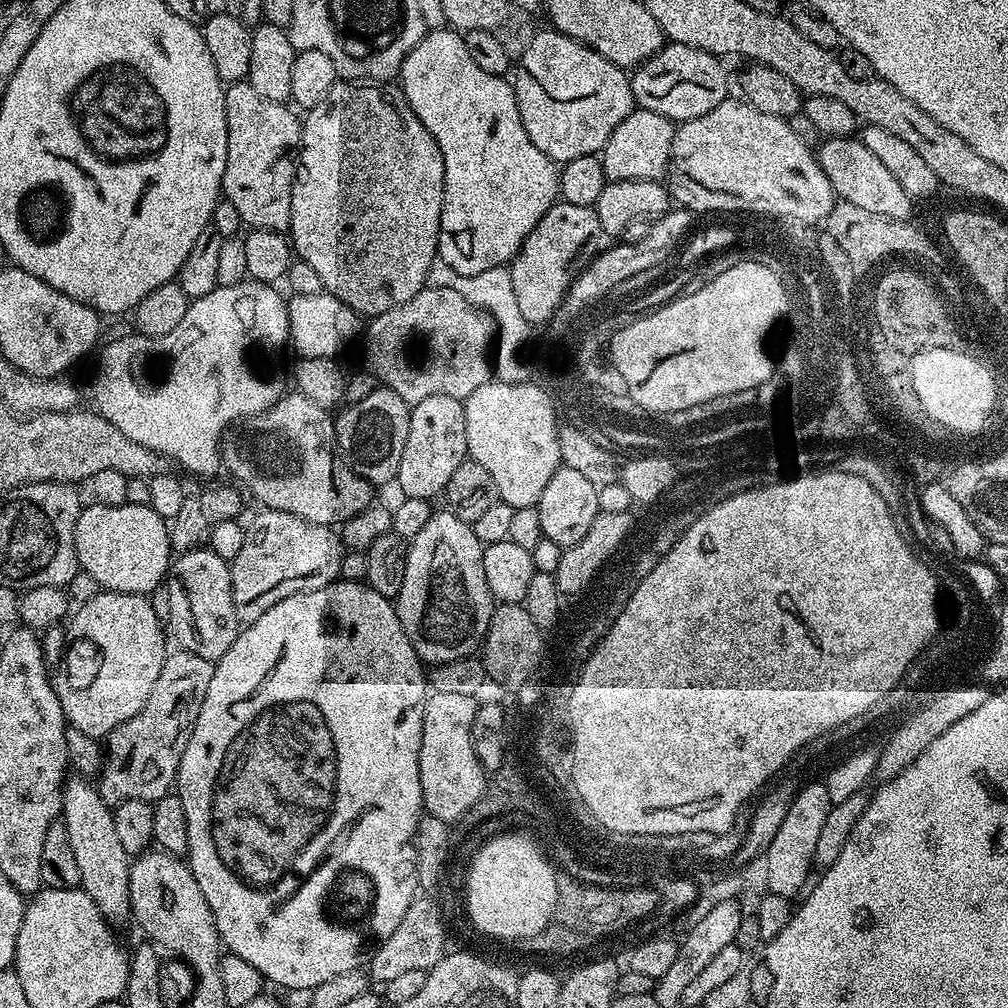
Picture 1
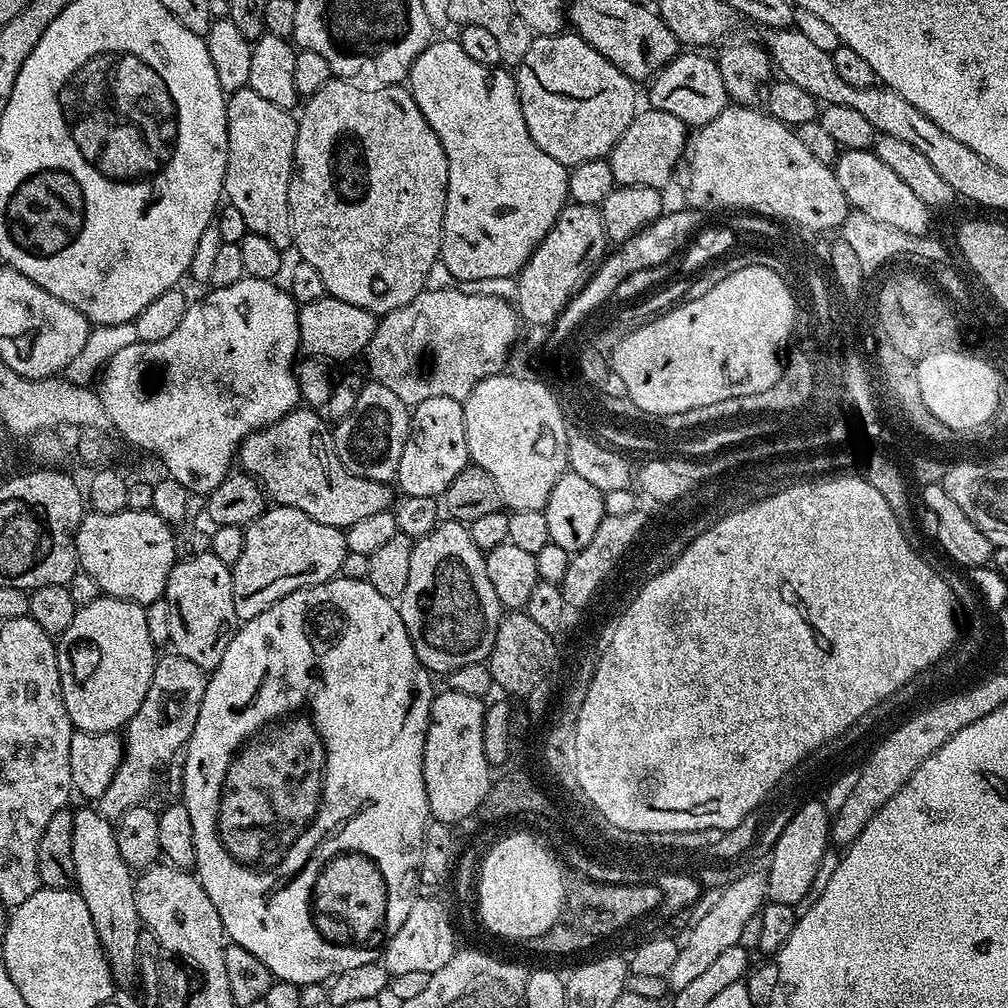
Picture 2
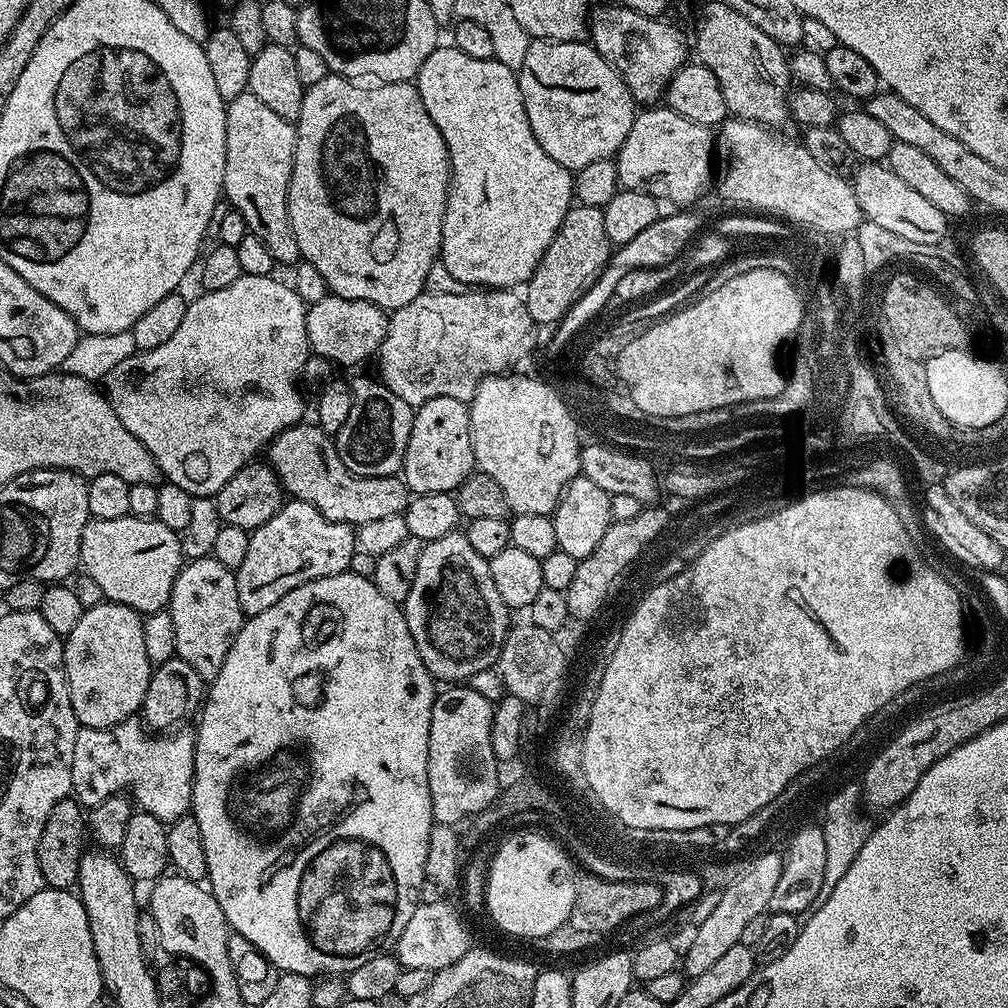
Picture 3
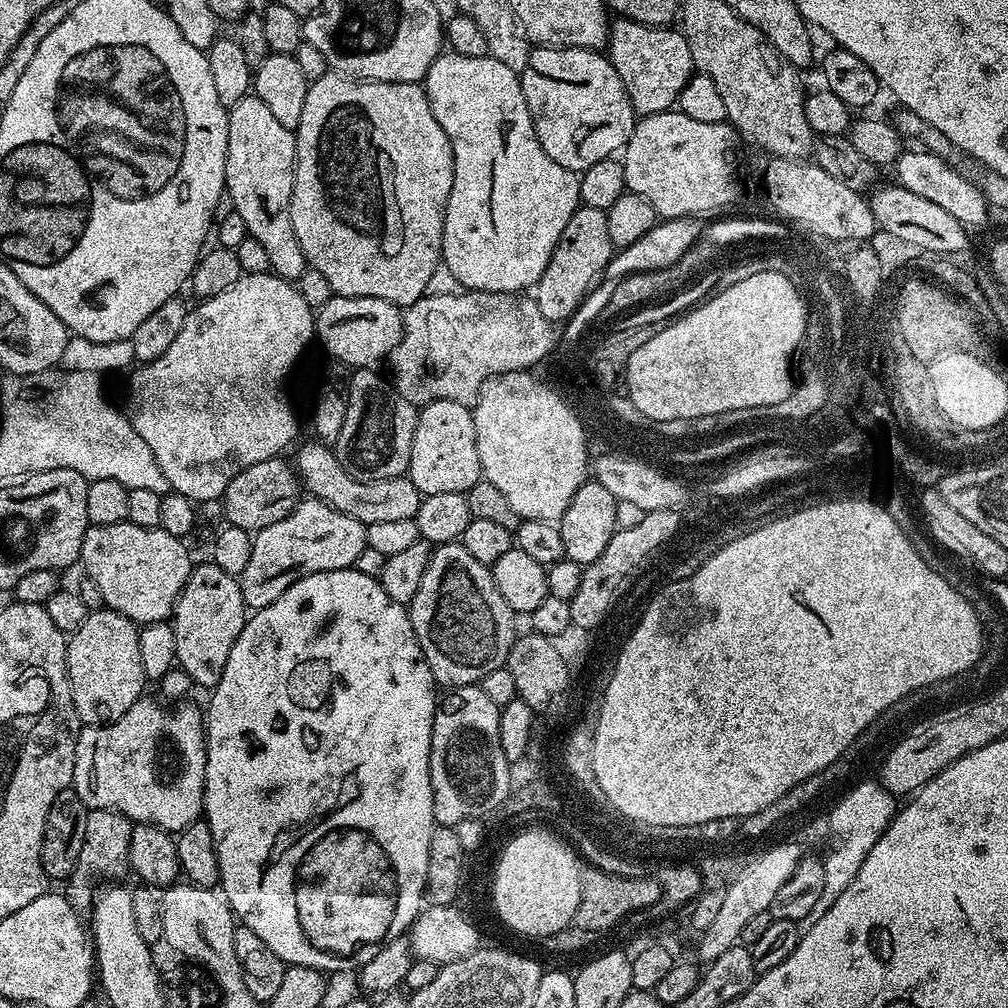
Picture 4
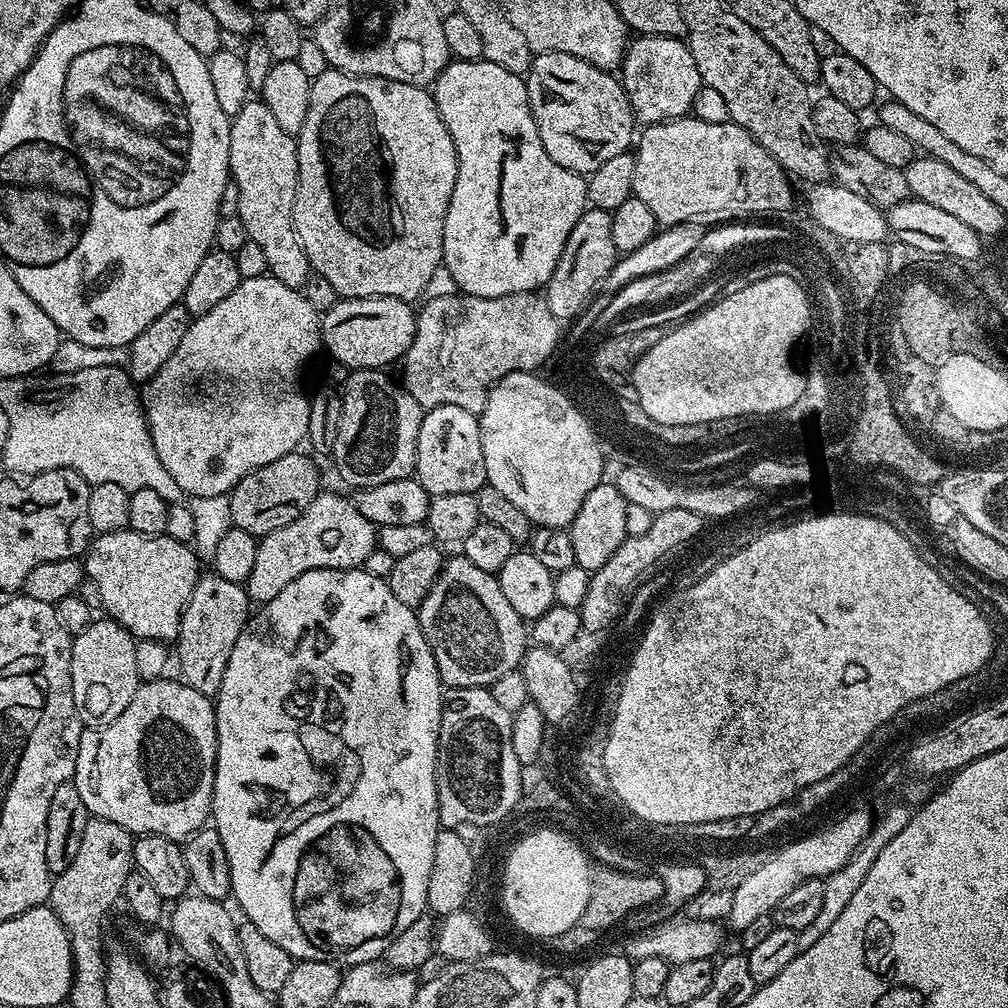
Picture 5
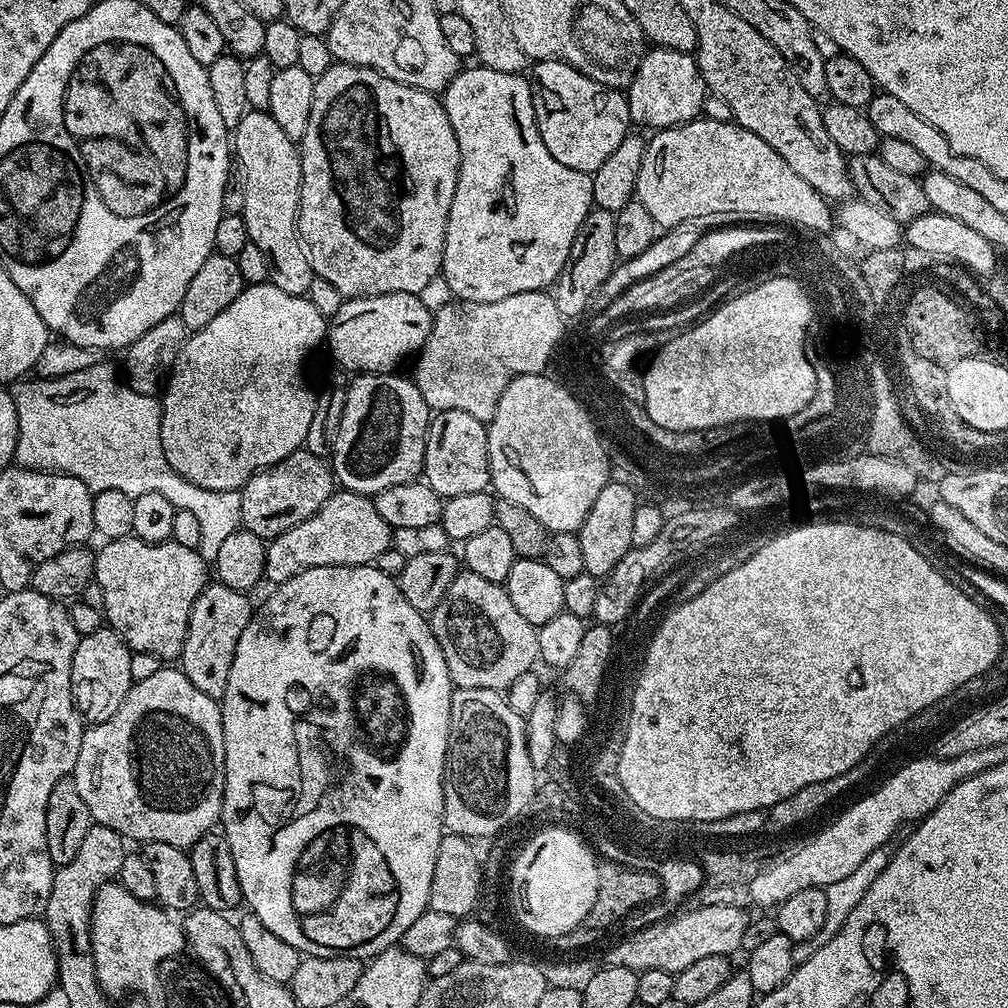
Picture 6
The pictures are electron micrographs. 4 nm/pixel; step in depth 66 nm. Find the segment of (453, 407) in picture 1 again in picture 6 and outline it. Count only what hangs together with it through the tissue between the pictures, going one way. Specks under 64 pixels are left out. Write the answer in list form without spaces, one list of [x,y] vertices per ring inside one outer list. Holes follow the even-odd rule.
[[[462,410],[435,413],[428,421],[422,476],[442,498],[485,491],[492,478],[485,421],[474,418],[471,414],[465,414]]]

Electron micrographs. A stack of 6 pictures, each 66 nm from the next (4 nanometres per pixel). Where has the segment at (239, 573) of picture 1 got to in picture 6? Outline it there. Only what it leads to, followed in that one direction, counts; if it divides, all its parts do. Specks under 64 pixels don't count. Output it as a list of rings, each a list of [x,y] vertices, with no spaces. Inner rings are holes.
[[[336,490],[312,517],[267,541],[264,580],[279,586],[302,568],[371,564],[391,545],[392,529],[378,514],[373,499],[358,492]]]

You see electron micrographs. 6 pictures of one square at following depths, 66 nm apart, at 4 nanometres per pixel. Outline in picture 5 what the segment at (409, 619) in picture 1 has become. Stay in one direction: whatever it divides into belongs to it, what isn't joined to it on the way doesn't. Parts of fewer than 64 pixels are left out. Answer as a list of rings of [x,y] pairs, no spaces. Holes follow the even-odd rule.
[[[463,554],[445,559],[444,569],[438,574],[430,594],[418,609],[420,629],[434,654],[441,685],[448,688],[482,688],[491,686],[502,674],[517,671],[524,663],[524,653],[530,647],[530,632],[526,621],[510,606],[506,594],[502,594],[499,579],[486,570],[478,570]]]

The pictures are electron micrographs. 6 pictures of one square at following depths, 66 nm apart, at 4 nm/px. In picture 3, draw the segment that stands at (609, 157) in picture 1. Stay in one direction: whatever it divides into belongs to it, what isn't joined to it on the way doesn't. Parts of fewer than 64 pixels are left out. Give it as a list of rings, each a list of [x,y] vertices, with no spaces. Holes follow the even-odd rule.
[[[648,106],[637,111],[630,134],[626,134],[614,157],[621,189],[648,192],[661,202],[669,200],[672,206],[695,205],[692,203],[707,190],[712,180],[712,134],[714,138],[711,127],[699,125],[667,106]]]

